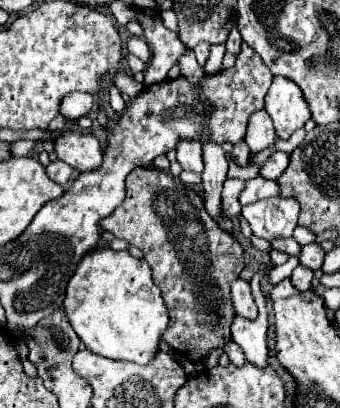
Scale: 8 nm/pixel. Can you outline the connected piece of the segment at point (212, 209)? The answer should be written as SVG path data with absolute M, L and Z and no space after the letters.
M204 143L204 173L202 173L202 189L206 193L204 205L208 213L214 217L214 221L220 223L222 229L232 233L232 221L224 217L220 207L220 191L228 177L228 159L224 155L224 149L216 143Z

